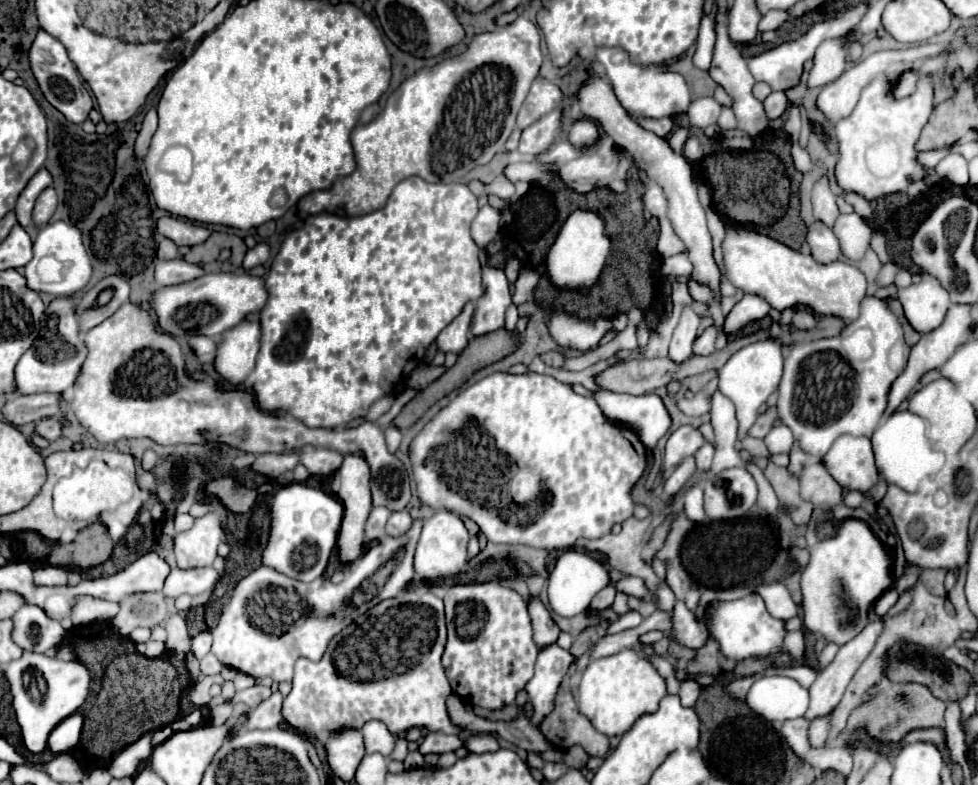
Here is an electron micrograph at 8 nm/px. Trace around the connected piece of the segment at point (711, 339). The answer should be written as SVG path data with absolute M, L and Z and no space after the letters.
M711 325L709 329L703 331L701 337L693 343L693 353L695 355L709 355L715 349L715 339L717 339L717 329Z

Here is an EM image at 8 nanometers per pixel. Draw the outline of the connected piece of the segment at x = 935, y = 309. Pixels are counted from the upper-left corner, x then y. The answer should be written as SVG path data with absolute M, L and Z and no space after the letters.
M923 277L921 283L899 289L897 297L903 303L905 317L919 333L927 333L929 329L941 325L951 305L949 295L941 289L939 281L933 281L933 277Z

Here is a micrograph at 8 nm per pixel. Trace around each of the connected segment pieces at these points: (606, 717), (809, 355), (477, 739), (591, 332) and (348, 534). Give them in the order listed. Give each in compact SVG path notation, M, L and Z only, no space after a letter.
M623 649L621 653L589 661L579 685L579 711L599 733L607 737L623 737L639 717L655 713L665 695L665 679L653 669L645 655L635 649Z
M865 297L861 301L859 317L855 321L849 321L839 335L791 347L789 355L785 357L783 381L777 389L777 395L779 395L777 415L781 423L793 431L793 437L799 443L801 451L805 451L807 455L815 455L819 459L825 457L831 443L839 435L849 433L853 437L861 437L861 435L871 437L887 409L887 395L889 395L891 383L907 367L907 357L909 357L909 347L903 339L903 327L897 321L897 317L885 307L883 299Z
M469 735L469 741L465 741L465 747L471 753L489 753L489 751L497 751L500 748L493 735Z
M553 311L555 319L547 319L545 325L553 341L563 349L575 349L587 353L599 345L599 341L613 329L613 321L605 317L581 319L567 315L565 311Z
M347 453L343 457L343 465L329 477L329 489L331 489L331 495L337 497L343 507L345 507L345 515L343 515L343 523L341 523L341 531L339 531L339 557L341 561L349 563L349 561L355 561L361 551L363 551L363 527L365 527L365 521L369 517L369 511L373 509L371 507L371 491L369 491L369 465L365 461L365 457L361 453Z

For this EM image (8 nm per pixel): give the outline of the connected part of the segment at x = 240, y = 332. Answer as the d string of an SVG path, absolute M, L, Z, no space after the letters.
M241 321L217 337L217 351L213 367L233 387L245 383L255 367L255 357L261 341L259 321Z

